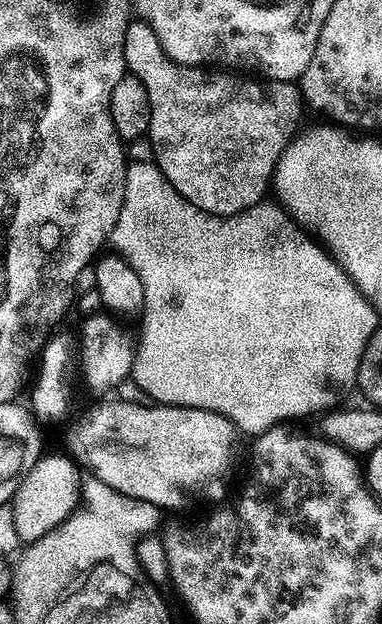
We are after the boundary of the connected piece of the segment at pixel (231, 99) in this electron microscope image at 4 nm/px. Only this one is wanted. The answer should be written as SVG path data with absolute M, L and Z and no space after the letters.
M135 22L124 27L124 65L127 74L138 77L138 81L142 81L142 85L150 97L150 125L146 138L153 145L153 160L156 166L160 168L160 172L166 177L166 181L170 181L170 185L174 185L174 189L178 189L178 193L182 197L186 197L186 201L190 201L190 205L202 209L208 215L237 215L261 202L267 196L264 194L267 193L268 189L270 191L270 184L276 174L276 166L280 163L282 153L293 142L294 136L292 137L292 134L295 133L296 126L300 123L302 92L299 86L295 82L283 79L271 81L257 81L252 77L239 79L236 76L239 74L236 73L221 73L219 70L205 69L204 67L187 67L174 61L164 52L154 29L148 23Z

